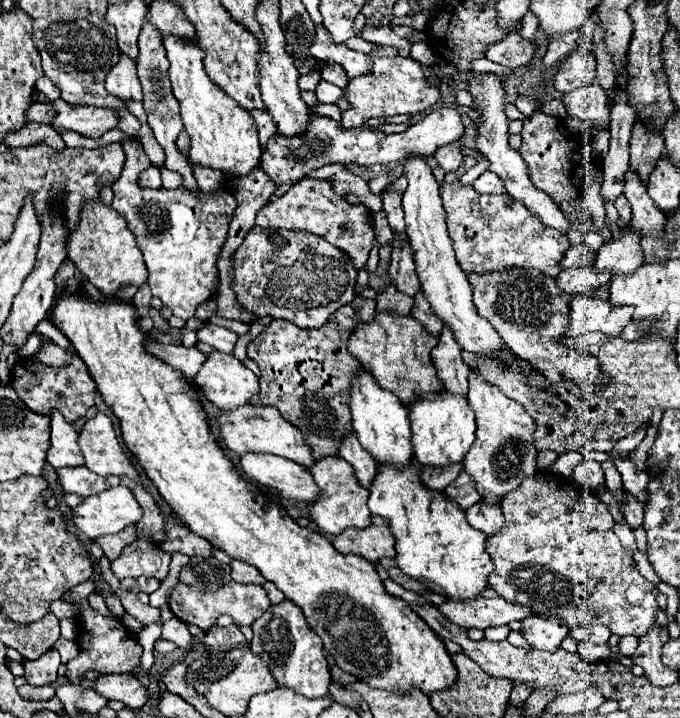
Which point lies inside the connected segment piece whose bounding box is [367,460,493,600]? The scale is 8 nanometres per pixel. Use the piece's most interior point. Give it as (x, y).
(435, 544)

